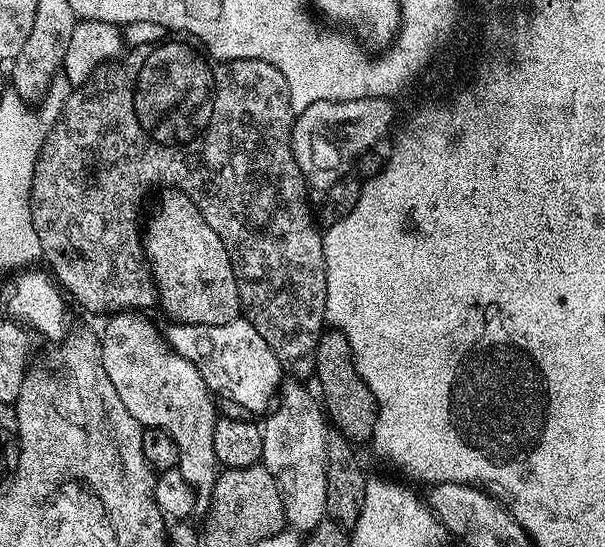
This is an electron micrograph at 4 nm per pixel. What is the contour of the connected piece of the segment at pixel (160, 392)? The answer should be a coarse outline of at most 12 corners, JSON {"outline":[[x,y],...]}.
{"outline":[[147,315],[107,317],[100,357],[143,429],[166,430],[208,515],[218,404]]}

